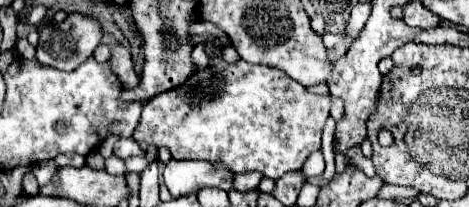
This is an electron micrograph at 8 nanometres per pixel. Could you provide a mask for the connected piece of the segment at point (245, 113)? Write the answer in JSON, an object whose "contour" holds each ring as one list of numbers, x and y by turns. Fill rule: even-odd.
{"contour":[[207,42,207,56,211,60,209,68,197,70,185,86,173,88,165,94,159,94,143,104,139,124,133,132,133,140,147,152,149,146,167,148,175,160,221,160,229,170,251,172,259,170,263,176,273,180,281,178,285,172,301,170,303,162,321,148,323,124,329,118,329,98,315,96,305,90,299,82,293,82,281,70,269,66,253,66,245,60,227,64,219,50]]}

